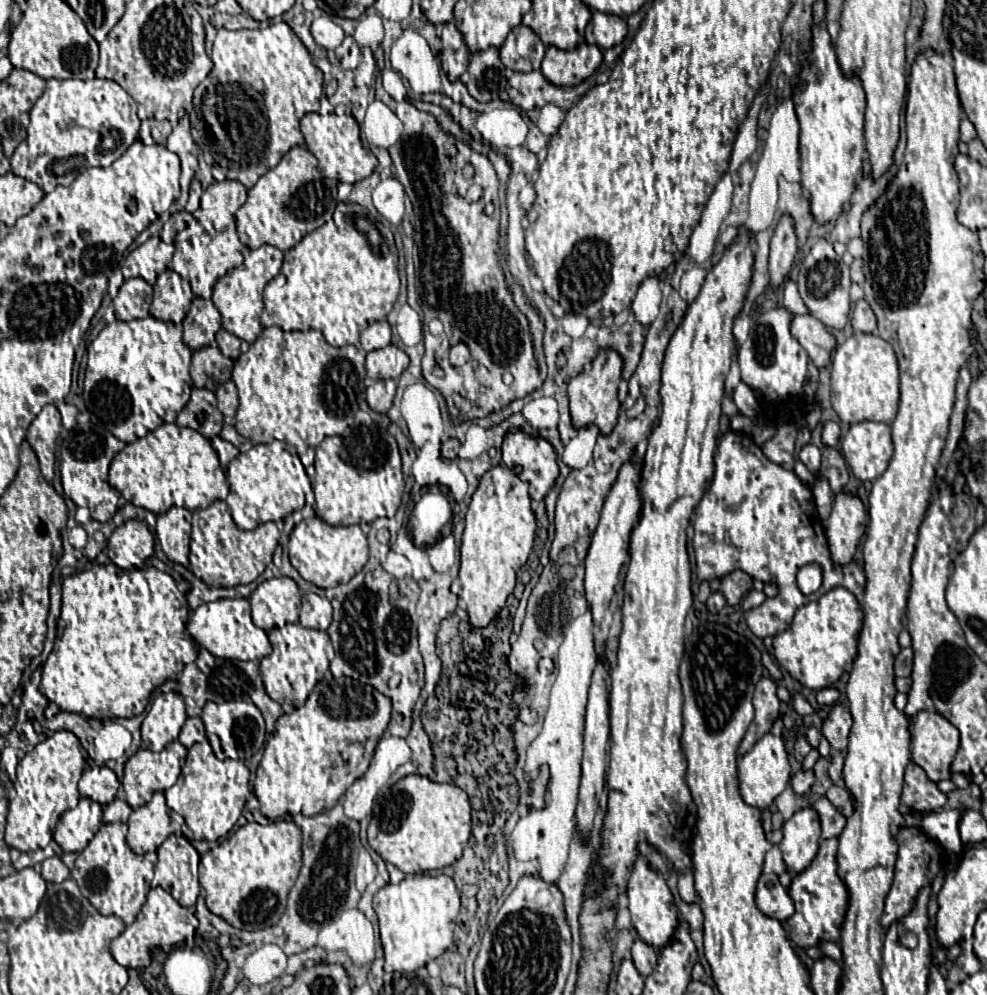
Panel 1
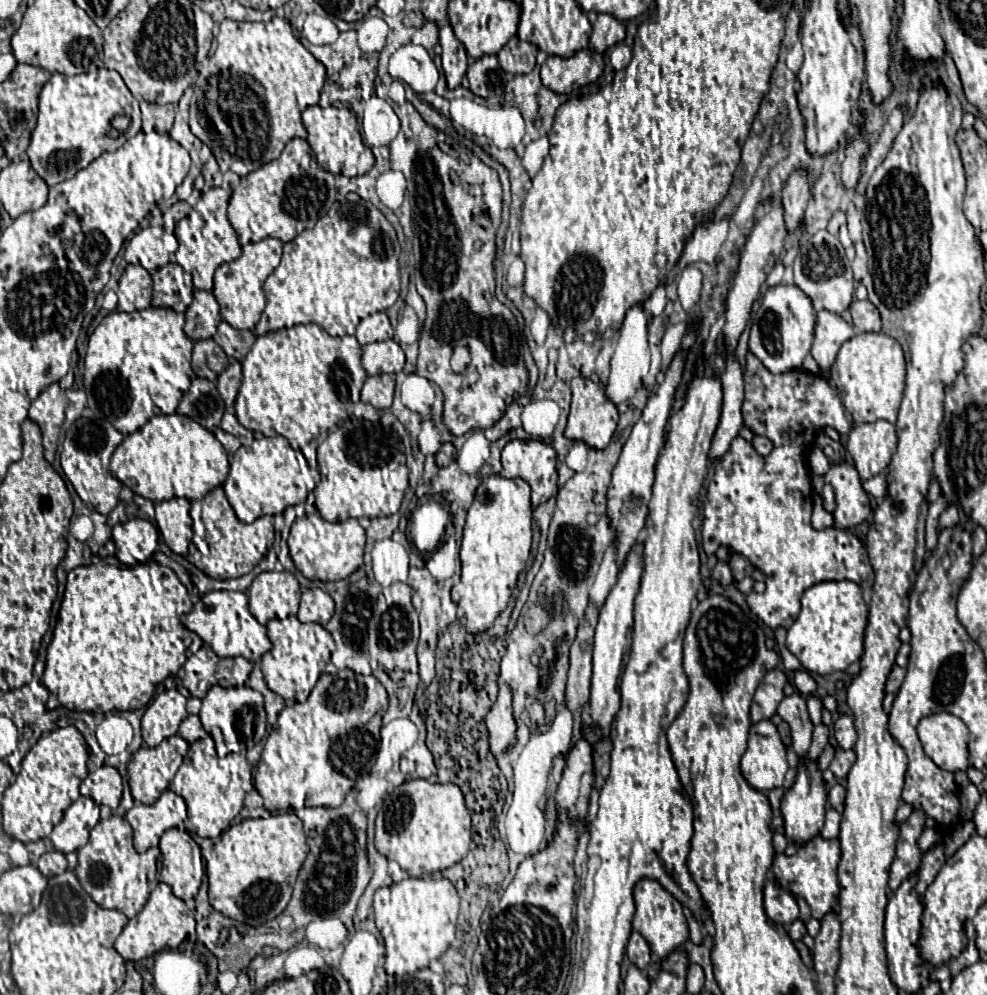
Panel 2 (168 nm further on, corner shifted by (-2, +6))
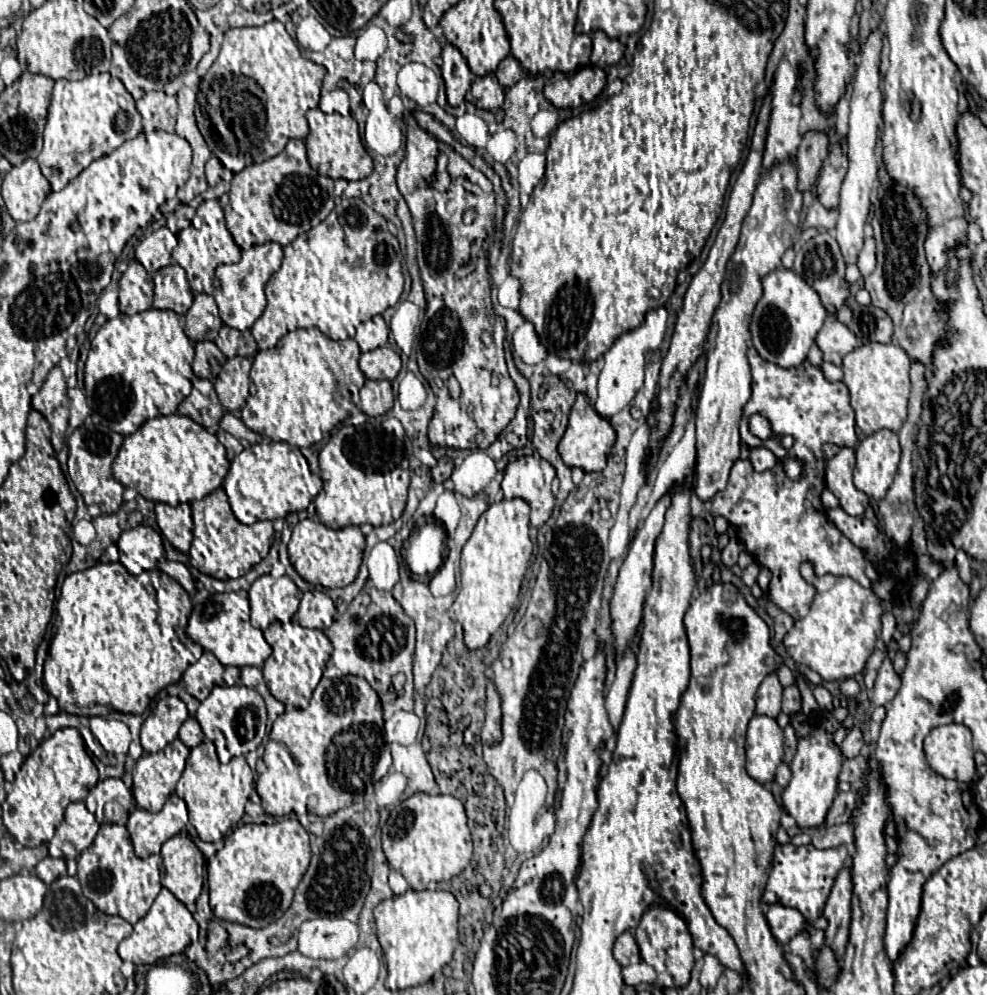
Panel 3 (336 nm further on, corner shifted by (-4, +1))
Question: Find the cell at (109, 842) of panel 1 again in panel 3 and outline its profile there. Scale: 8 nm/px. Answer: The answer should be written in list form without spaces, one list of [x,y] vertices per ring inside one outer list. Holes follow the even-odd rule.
[[[101,825],[93,845],[77,857],[77,879],[81,881],[83,895],[87,895],[99,911],[111,916],[121,915],[125,921],[135,925],[149,911],[153,899],[162,889],[159,881],[161,862],[160,855],[151,855],[149,859],[139,859],[135,855],[125,825]]]

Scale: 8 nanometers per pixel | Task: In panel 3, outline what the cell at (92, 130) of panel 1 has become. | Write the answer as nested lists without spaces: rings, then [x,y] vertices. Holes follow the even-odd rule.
[[[101,73],[101,75],[89,75],[81,81],[67,81],[67,79],[59,79],[55,81],[53,87],[53,97],[51,97],[51,105],[49,105],[49,115],[47,115],[47,125],[45,125],[45,147],[41,151],[41,155],[37,157],[39,165],[41,165],[41,173],[47,177],[47,181],[51,183],[53,191],[61,191],[71,179],[75,179],[85,167],[91,165],[91,161],[109,155],[111,151],[115,151],[119,145],[123,145],[127,139],[133,139],[135,135],[141,133],[141,117],[135,109],[135,101],[133,97],[123,89],[121,81],[111,77],[109,73]],[[119,111],[125,113],[127,123],[125,129],[117,129],[117,115]]]

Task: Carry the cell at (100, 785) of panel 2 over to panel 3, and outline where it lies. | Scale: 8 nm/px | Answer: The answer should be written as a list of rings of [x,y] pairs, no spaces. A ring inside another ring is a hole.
[[[105,779],[91,789],[84,803],[99,823],[125,825],[129,809],[133,805],[133,793],[121,779]]]

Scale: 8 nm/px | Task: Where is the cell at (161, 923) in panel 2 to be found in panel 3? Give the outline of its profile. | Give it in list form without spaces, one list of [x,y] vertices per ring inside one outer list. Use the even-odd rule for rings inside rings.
[[[163,887],[149,913],[139,919],[133,927],[133,933],[119,943],[119,955],[123,961],[131,961],[135,965],[153,965],[157,959],[185,951],[193,943],[193,939],[198,938],[199,926],[193,915],[169,889]]]

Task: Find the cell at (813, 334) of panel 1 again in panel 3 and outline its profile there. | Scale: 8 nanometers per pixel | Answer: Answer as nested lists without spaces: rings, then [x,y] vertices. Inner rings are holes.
[[[829,313],[817,335],[817,345],[821,347],[825,361],[841,367],[843,357],[857,347],[857,337],[841,321],[837,321],[833,313]]]

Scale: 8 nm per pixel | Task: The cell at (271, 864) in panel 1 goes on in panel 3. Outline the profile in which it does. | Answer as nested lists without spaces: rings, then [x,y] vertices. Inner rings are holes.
[[[283,819],[271,825],[243,825],[225,839],[221,851],[204,858],[213,915],[259,929],[277,921],[291,905],[293,893],[309,867],[309,835],[297,819]]]

